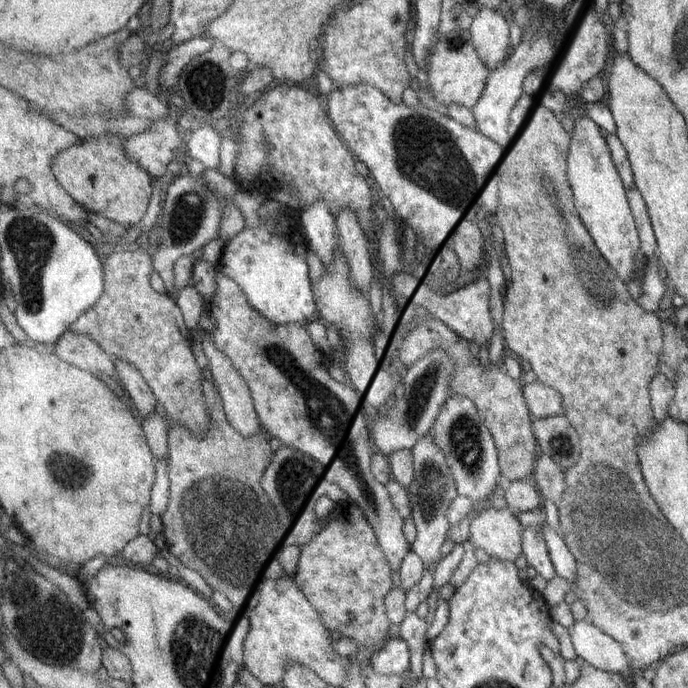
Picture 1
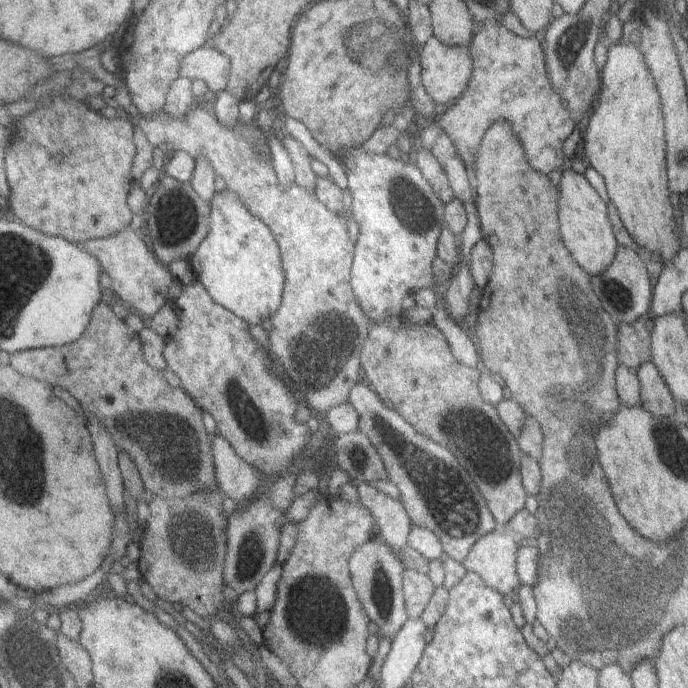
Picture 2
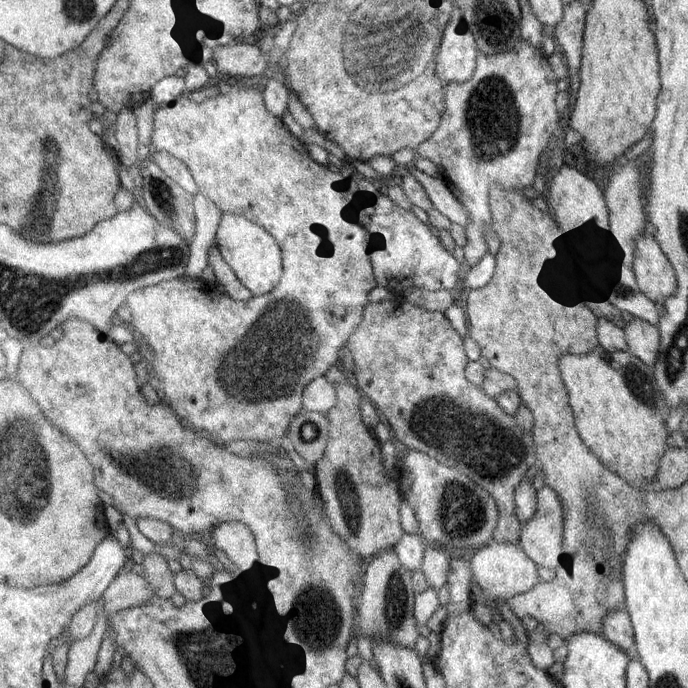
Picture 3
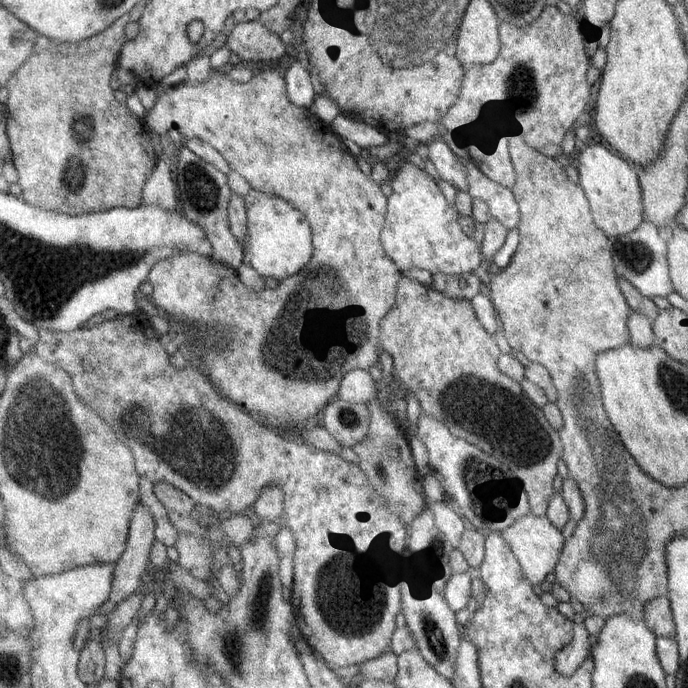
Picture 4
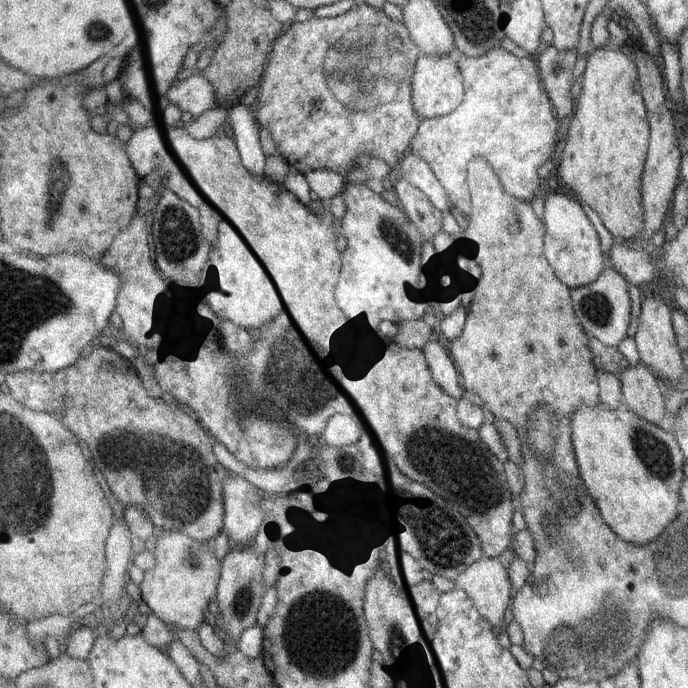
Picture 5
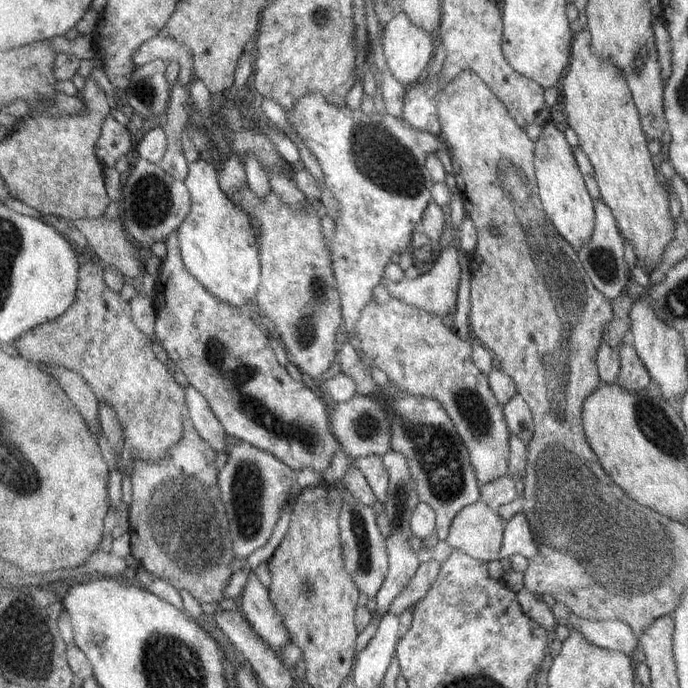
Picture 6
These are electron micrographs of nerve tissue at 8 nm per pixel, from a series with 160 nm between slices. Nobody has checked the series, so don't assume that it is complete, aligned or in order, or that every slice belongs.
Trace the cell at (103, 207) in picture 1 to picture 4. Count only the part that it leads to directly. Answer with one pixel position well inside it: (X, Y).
(79, 150)

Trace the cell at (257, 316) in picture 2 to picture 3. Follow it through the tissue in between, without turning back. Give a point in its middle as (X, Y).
(254, 254)

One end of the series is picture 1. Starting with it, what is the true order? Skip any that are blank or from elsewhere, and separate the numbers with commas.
1, 6, 2, 5, 4, 3

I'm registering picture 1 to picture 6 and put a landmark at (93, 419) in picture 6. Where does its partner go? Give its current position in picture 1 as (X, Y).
(132, 414)

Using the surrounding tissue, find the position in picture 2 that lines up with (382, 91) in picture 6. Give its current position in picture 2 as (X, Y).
(411, 122)

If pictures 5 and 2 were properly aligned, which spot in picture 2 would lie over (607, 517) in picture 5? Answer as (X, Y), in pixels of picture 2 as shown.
(618, 496)

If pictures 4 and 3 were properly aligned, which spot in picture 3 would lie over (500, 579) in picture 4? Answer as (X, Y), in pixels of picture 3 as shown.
(458, 608)

